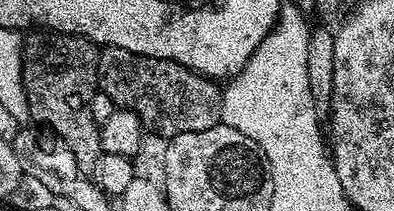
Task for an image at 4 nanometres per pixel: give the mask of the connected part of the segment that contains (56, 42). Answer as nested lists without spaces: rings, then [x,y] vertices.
[[[32,32],[24,44],[22,80],[28,118],[63,141],[74,154],[80,173],[87,176],[91,175],[94,164],[98,164],[102,152],[100,128],[91,112],[92,97],[98,92],[96,73],[99,59],[100,50],[96,43],[79,34]]]

